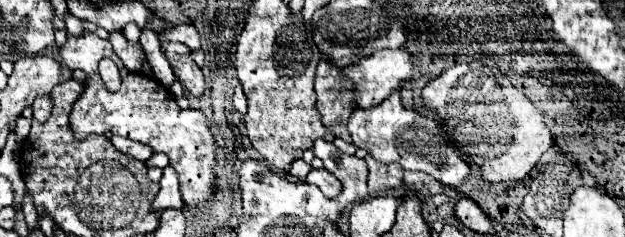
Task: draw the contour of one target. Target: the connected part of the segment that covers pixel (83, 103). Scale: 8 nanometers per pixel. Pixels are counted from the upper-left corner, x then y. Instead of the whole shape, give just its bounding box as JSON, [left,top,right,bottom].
[59,32,217,216]

